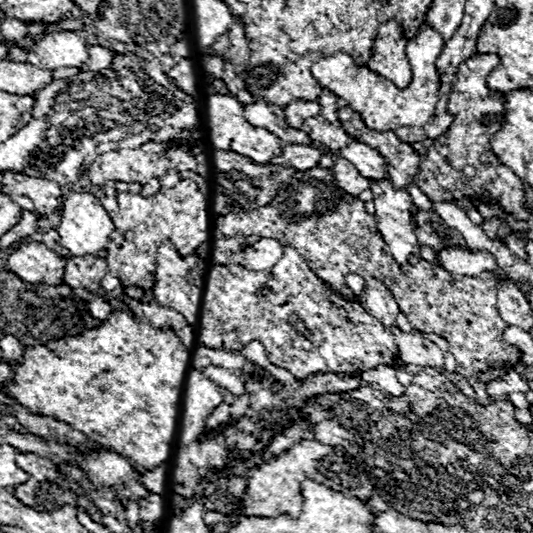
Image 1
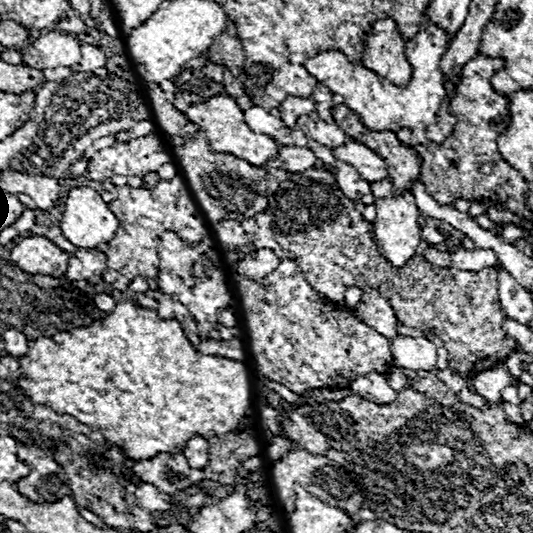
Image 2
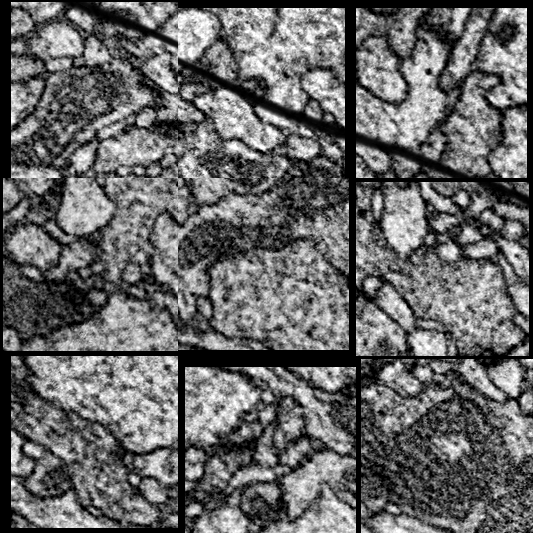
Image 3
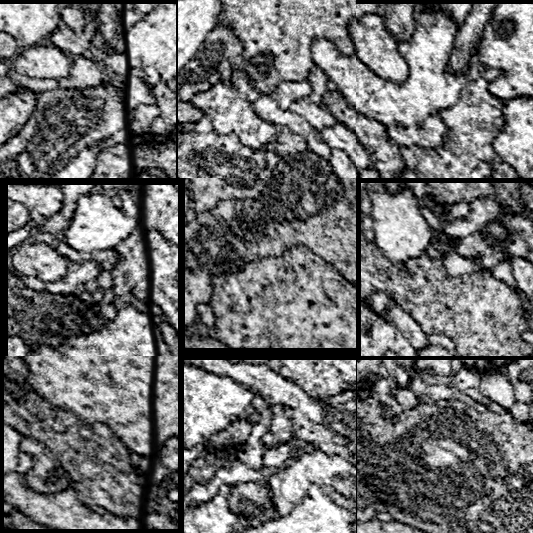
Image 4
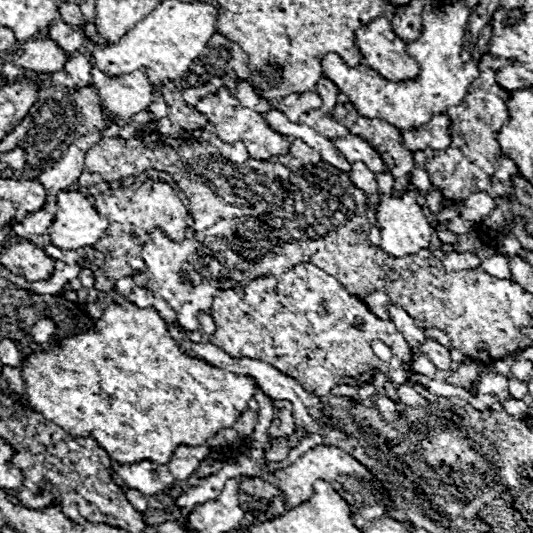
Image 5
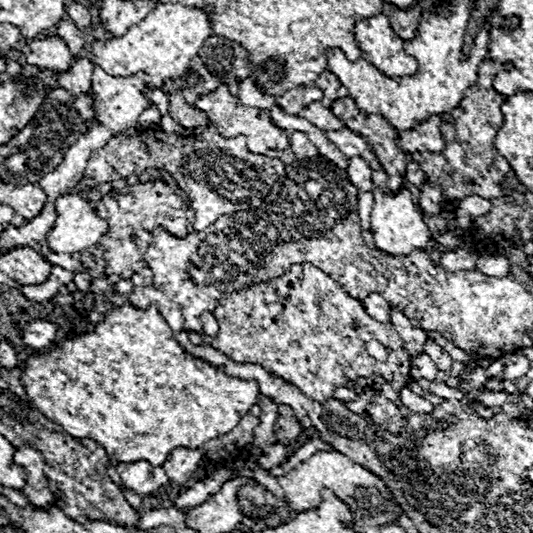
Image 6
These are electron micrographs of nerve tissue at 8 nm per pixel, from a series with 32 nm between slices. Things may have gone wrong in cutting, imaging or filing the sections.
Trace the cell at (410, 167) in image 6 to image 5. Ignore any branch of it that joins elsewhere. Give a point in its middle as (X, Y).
(420, 179)

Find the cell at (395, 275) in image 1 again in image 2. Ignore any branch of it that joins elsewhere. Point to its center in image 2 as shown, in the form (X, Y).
(307, 220)

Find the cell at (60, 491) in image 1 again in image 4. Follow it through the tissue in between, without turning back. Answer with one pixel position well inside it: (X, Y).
(48, 477)

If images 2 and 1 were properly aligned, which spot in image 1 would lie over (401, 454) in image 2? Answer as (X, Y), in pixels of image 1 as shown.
(413, 448)

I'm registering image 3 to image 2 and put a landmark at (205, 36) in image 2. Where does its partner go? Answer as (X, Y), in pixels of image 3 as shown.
(204, 46)

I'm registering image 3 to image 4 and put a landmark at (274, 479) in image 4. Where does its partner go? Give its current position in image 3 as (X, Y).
(288, 479)

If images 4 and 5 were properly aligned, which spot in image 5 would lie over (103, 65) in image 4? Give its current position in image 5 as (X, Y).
(96, 60)

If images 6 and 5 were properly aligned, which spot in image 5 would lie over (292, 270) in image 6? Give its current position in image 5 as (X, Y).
(294, 271)

